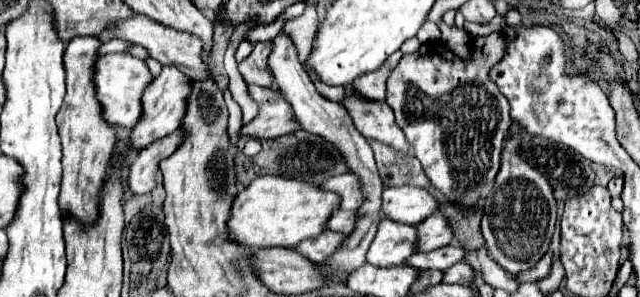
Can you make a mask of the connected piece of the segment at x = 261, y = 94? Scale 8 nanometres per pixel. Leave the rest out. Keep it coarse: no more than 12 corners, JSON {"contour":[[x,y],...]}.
{"contour":[[248,86],[258,116],[240,136],[278,138],[296,130],[282,90]]}

